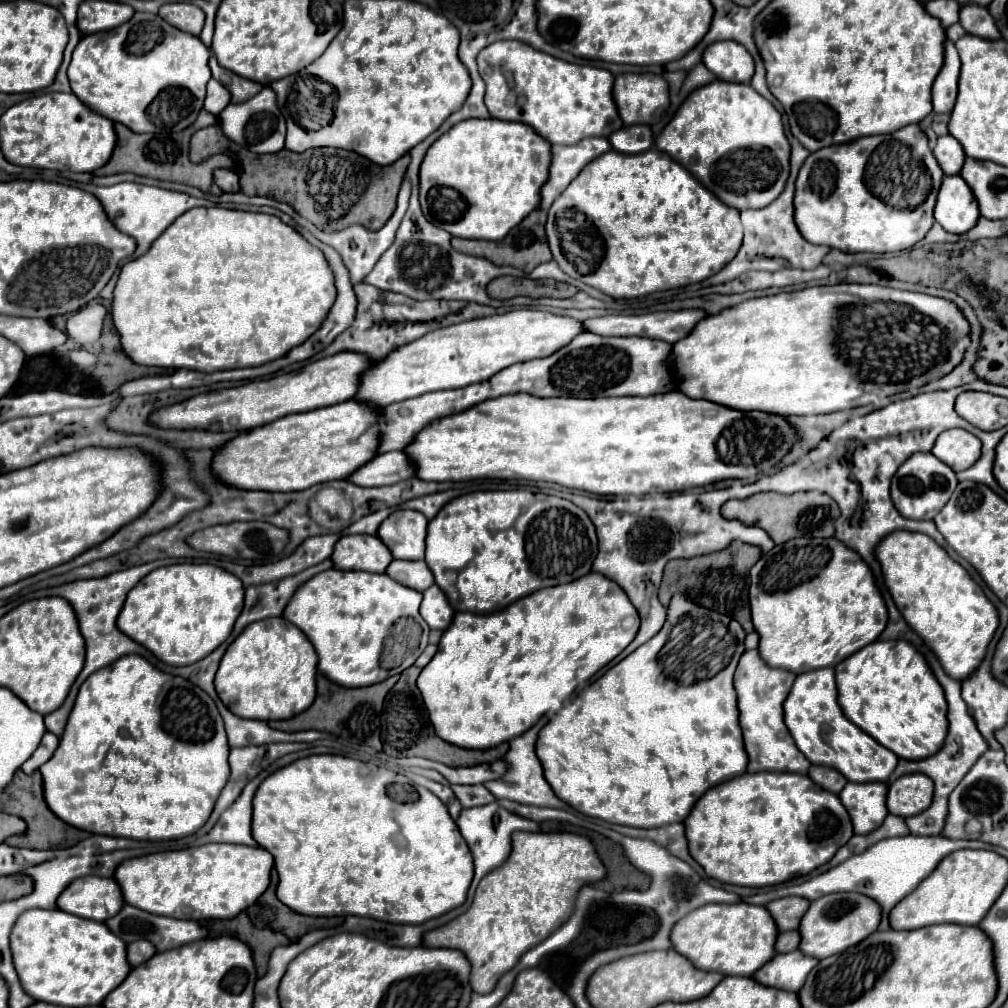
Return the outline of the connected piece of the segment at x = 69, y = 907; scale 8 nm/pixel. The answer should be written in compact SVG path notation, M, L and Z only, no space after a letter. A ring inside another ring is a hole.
M84 876L74 880L58 898L58 908L80 918L106 922L122 910L124 898L114 878Z

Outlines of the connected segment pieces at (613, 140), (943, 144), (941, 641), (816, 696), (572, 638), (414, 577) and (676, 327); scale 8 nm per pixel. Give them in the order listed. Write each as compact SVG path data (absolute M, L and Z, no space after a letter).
M624 126L616 130L608 140L612 148L622 154L640 154L654 146L654 136L650 126Z
M940 136L938 138L938 142L934 146L934 156L936 156L936 160L938 160L938 164L946 176L960 174L962 162L966 160L966 154L964 154L960 142L952 136Z
M894 532L878 544L876 558L882 564L886 586L908 626L934 650L946 674L954 680L970 678L1000 624L994 604L970 574L952 560L930 536L918 532Z
M834 668L810 670L796 678L784 702L784 724L788 726L798 750L812 762L840 770L850 782L886 782L898 756L854 726L838 704Z
M590 572L574 582L562 584L562 586L554 586L554 588L542 588L526 598L520 598L518 602L514 602L512 606L494 612L494 614L470 614L470 612L458 612L454 616L454 622L448 626L448 630L442 634L440 644L438 644L438 652L436 656L430 660L430 664L420 672L418 676L418 688L422 692L424 704L428 708L430 714L430 722L436 730L436 734L460 748L476 748L476 750L484 750L484 748L494 748L502 742L508 742L520 734L524 734L526 730L530 730L530 726L534 726L538 722L538 718L542 714L546 714L548 710L558 710L562 706L562 702L586 680L590 680L598 670L602 670L608 662L612 662L638 634L640 628L640 616L636 612L636 608L632 606L630 598L626 596L626 592L612 580L608 580L602 574Z
M392 560L392 564L386 568L386 574L402 586L418 592L424 592L434 584L434 576L430 574L430 568L424 560Z
M702 308L694 310L664 310L640 316L604 316L584 322L584 328L602 336L646 336L662 338L676 344L686 338L694 326L708 314Z

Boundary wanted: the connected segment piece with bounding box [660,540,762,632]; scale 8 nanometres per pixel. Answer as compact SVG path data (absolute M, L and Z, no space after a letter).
M740 540L730 542L728 548L704 556L696 556L690 560L670 560L664 568L664 578L660 586L660 602L668 606L672 594L678 588L688 588L690 596L696 598L698 604L718 610L742 624L746 632L754 632L752 618L750 618L750 602L748 602L748 586L750 586L750 568L758 562L762 550L752 544L744 544Z

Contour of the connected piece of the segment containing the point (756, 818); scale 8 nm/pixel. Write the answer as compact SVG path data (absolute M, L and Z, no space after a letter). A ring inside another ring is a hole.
M742 774L710 788L688 814L686 838L692 858L704 872L724 884L736 886L772 886L796 876L804 876L826 864L852 838L852 822L836 794L816 786L806 774Z

